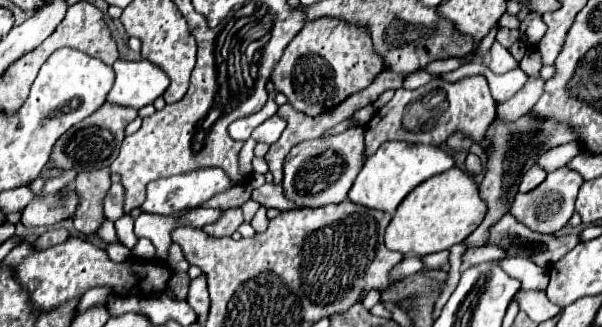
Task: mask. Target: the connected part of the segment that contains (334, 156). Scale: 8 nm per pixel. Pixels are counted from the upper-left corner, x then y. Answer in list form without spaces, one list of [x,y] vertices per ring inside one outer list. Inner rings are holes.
[[[350,128],[342,134],[324,136],[316,140],[306,140],[296,144],[284,162],[284,196],[294,202],[298,208],[320,208],[326,204],[342,202],[366,162],[366,144],[364,128]]]

